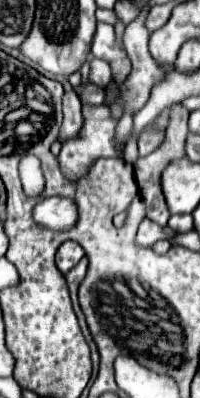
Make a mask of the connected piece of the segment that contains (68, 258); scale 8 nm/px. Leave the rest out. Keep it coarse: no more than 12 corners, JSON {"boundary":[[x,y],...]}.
{"boundary":[[74,241],[60,245],[56,265],[68,273],[82,257],[84,249]]}

